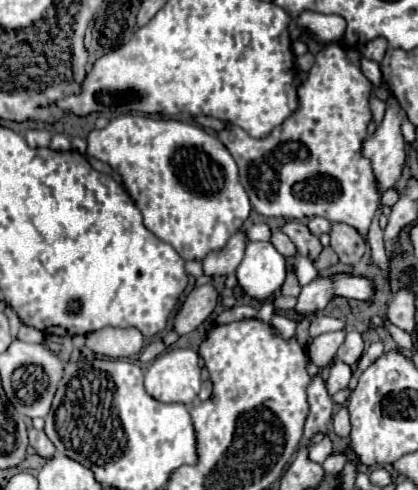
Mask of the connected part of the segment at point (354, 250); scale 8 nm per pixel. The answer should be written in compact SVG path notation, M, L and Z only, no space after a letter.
M333 224L331 230L331 248L337 252L339 260L345 264L359 262L365 252L365 238L347 224Z

